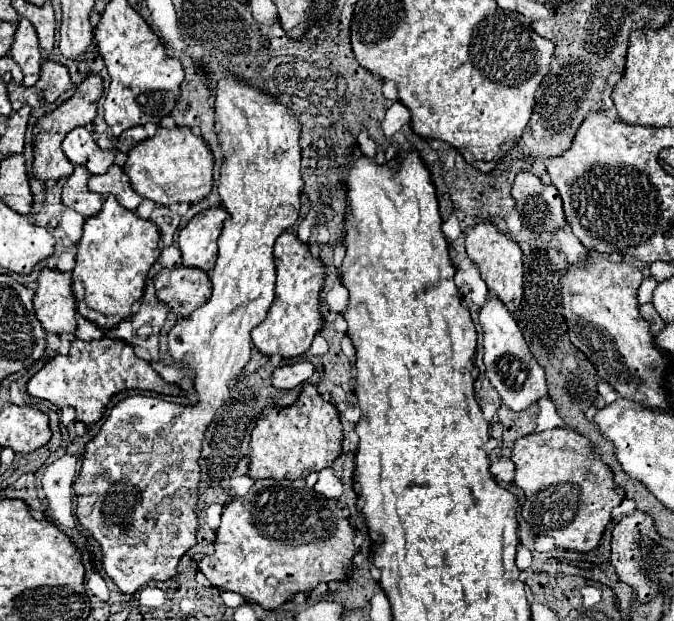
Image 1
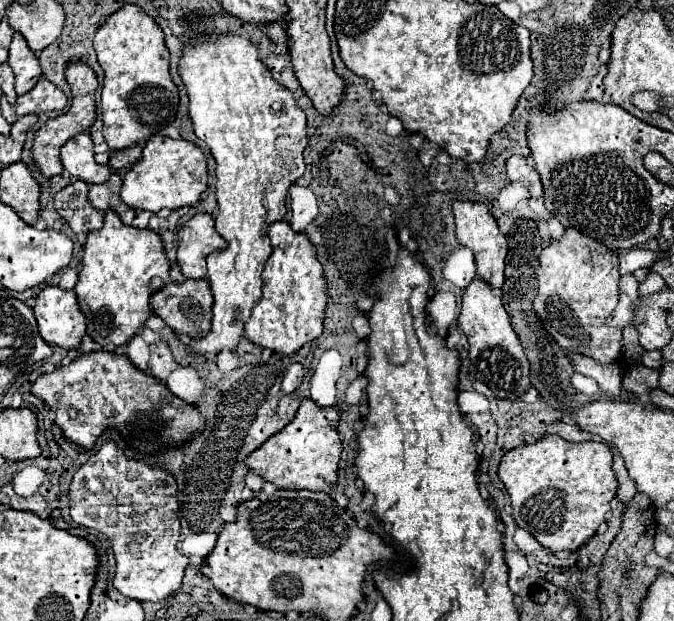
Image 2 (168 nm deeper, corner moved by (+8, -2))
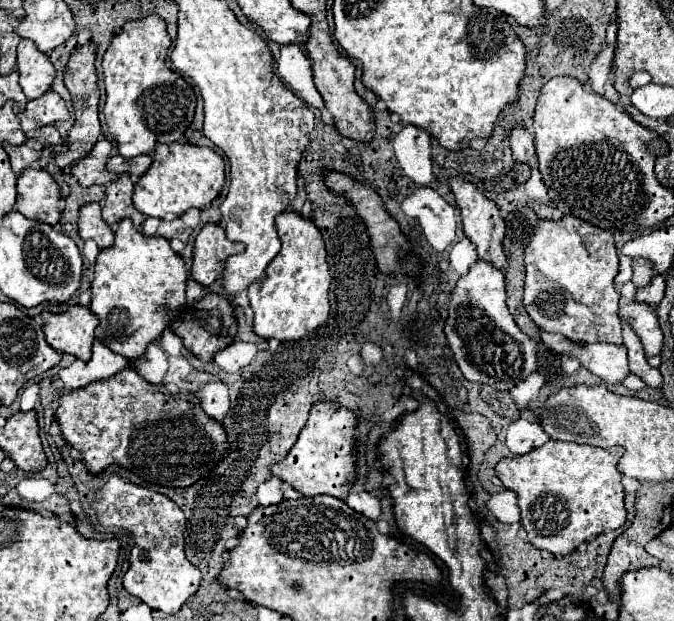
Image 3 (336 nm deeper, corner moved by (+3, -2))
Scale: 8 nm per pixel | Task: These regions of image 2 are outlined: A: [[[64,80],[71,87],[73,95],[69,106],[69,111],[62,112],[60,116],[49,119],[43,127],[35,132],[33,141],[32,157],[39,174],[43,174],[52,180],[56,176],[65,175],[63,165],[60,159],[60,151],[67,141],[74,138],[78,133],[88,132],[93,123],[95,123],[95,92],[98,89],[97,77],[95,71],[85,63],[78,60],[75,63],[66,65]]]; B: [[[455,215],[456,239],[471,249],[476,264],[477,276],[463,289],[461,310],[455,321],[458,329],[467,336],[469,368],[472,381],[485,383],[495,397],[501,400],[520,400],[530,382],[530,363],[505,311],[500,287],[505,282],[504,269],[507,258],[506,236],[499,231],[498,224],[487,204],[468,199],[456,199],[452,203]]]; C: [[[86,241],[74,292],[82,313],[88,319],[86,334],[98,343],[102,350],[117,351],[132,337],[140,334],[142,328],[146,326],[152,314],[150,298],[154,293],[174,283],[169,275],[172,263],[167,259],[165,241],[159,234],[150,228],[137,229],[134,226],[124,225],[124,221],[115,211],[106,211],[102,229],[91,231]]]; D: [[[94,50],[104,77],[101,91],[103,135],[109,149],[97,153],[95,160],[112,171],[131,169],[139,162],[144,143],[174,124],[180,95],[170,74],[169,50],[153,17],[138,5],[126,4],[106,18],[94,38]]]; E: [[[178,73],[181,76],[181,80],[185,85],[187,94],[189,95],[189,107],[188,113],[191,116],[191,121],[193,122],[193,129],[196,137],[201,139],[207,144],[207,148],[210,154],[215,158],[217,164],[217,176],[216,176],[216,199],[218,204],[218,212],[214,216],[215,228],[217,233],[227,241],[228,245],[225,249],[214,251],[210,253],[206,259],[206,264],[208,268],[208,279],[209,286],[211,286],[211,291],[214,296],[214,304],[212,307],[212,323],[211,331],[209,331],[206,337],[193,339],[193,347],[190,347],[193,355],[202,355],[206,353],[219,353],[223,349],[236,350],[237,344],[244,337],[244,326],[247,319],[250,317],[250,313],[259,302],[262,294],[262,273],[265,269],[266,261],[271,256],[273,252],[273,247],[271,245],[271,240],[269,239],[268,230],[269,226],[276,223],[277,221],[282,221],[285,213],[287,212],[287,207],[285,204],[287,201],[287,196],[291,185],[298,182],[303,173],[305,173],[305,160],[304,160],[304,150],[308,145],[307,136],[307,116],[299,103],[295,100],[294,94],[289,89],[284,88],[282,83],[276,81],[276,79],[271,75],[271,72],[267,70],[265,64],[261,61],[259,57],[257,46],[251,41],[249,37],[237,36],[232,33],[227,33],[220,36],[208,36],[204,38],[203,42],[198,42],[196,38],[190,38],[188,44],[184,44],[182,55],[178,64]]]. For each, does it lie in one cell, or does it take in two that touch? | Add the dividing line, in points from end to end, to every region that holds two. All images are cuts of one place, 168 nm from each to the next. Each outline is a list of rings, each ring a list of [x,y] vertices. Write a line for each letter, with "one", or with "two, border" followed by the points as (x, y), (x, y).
A: one
B: two, border (477, 276), (482, 277), (498, 291)
C: one
D: two, border (143, 143), (133, 144), (120, 150), (109, 149)
E: one

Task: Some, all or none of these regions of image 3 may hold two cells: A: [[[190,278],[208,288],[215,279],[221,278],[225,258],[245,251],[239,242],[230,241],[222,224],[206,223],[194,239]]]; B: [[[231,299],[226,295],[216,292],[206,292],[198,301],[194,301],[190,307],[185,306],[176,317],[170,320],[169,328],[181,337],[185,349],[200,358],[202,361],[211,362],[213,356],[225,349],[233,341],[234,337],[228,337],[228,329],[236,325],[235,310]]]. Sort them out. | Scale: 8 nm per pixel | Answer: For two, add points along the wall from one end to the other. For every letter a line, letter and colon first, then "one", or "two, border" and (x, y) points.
A: one
B: one

